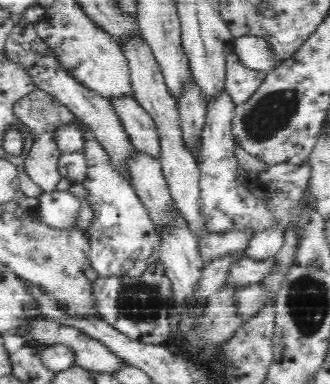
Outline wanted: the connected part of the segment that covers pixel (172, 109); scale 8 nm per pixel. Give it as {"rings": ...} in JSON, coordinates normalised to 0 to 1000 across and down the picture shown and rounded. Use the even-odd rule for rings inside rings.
{"rings":[[[412,55],[409,73],[391,78],[385,89],[367,89],[355,104],[361,107],[373,143],[385,154],[394,188],[391,227],[397,227],[400,245],[421,263],[421,271],[452,289],[452,297],[470,315],[476,354],[482,357],[482,414],[518,516],[527,521],[533,539],[570,570],[570,581],[585,594],[585,607],[609,617],[618,604],[612,604],[609,594],[615,565],[609,565],[603,529],[597,529],[597,521],[603,521],[603,482],[597,479],[603,435],[597,432],[594,409],[555,378],[552,323],[536,268],[524,263],[524,247],[512,242],[503,227],[503,214],[497,211],[488,174],[473,159],[470,141],[421,81]]]}

